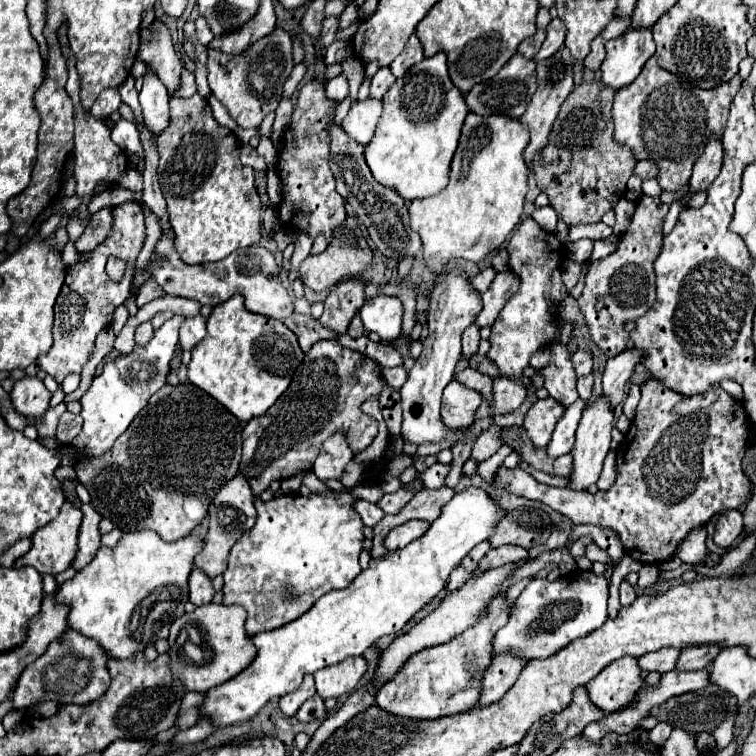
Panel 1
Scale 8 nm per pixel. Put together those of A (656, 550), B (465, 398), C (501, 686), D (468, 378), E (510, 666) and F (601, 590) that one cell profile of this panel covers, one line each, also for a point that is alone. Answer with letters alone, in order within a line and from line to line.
A
B
C E
D
F

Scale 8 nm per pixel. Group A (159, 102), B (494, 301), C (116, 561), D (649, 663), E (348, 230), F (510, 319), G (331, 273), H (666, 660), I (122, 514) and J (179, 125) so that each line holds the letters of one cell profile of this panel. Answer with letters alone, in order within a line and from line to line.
A
B
C
D H
E G
F
I
J

